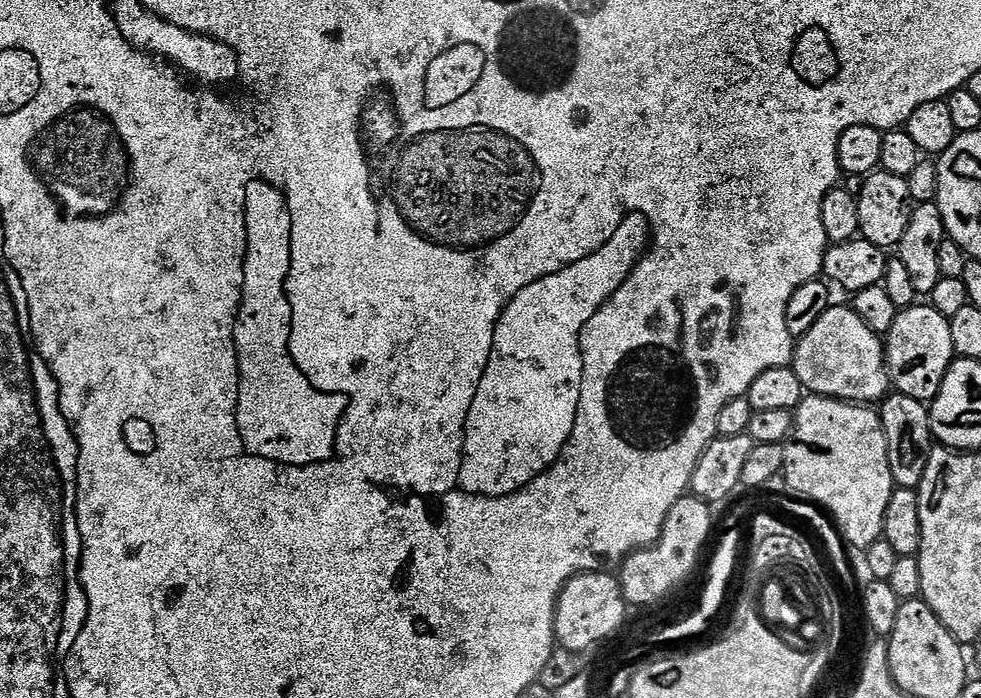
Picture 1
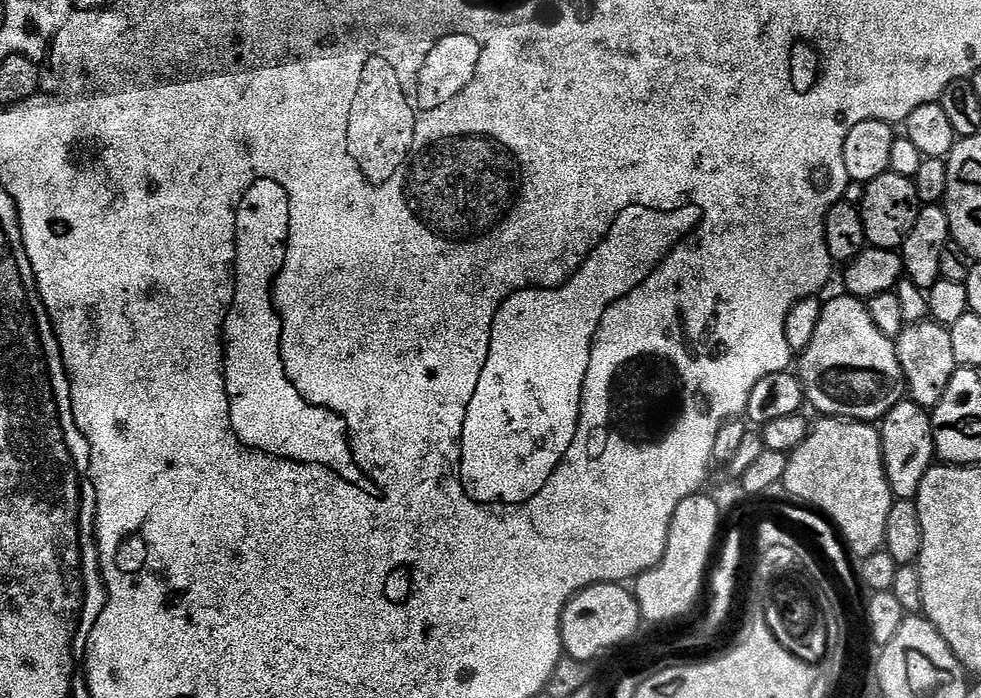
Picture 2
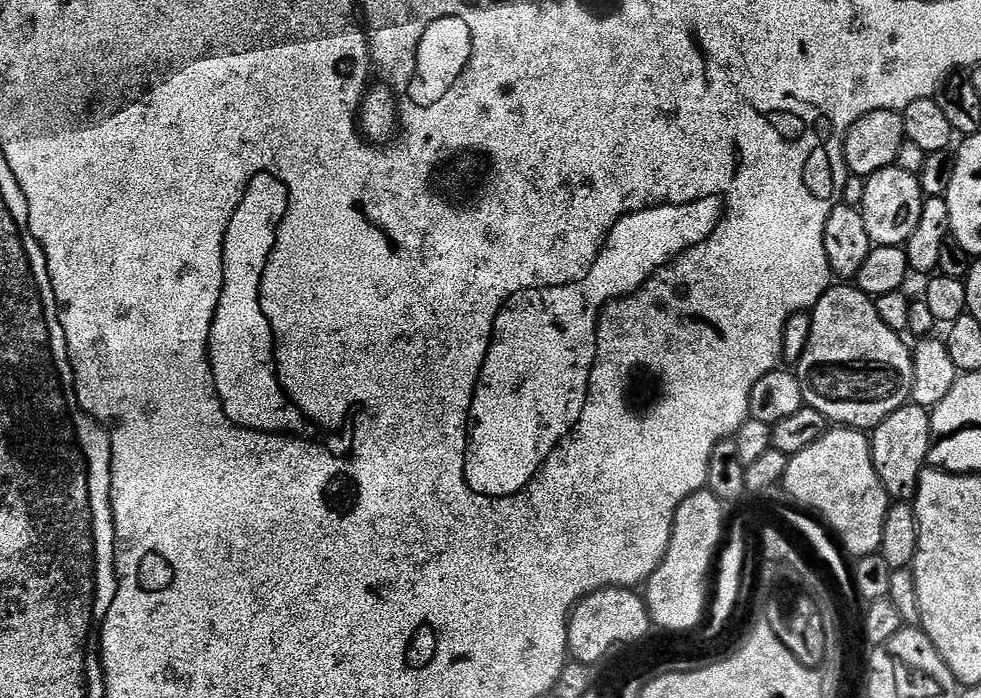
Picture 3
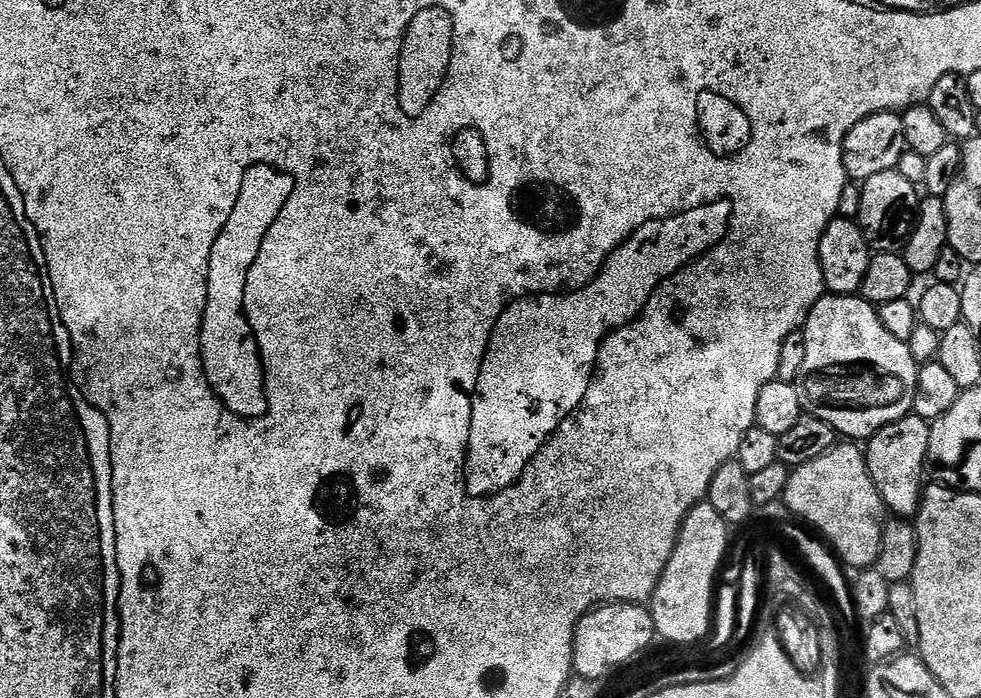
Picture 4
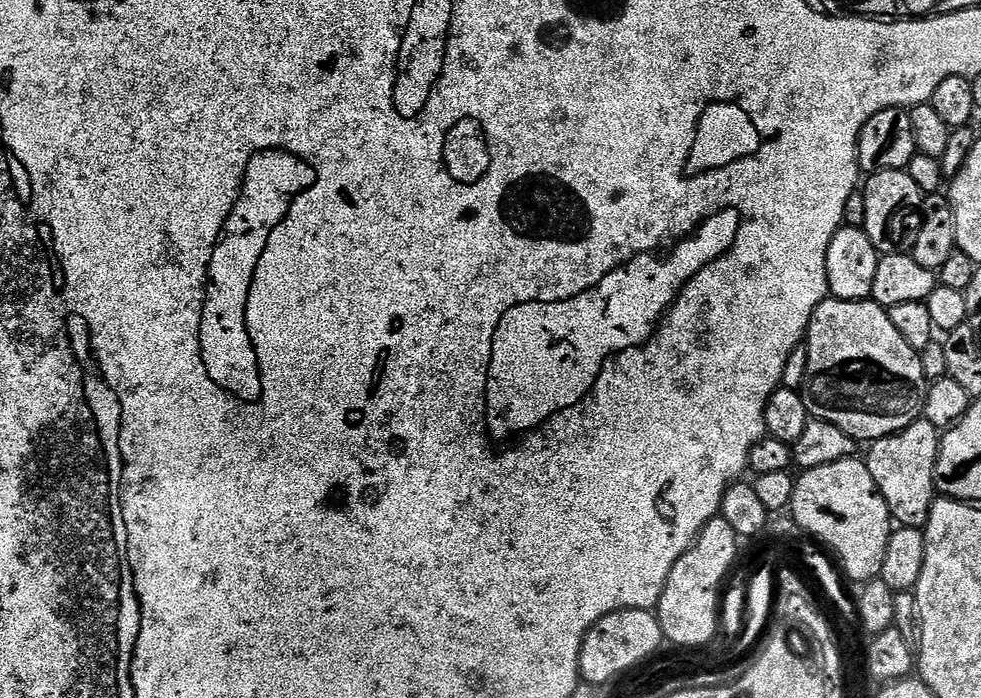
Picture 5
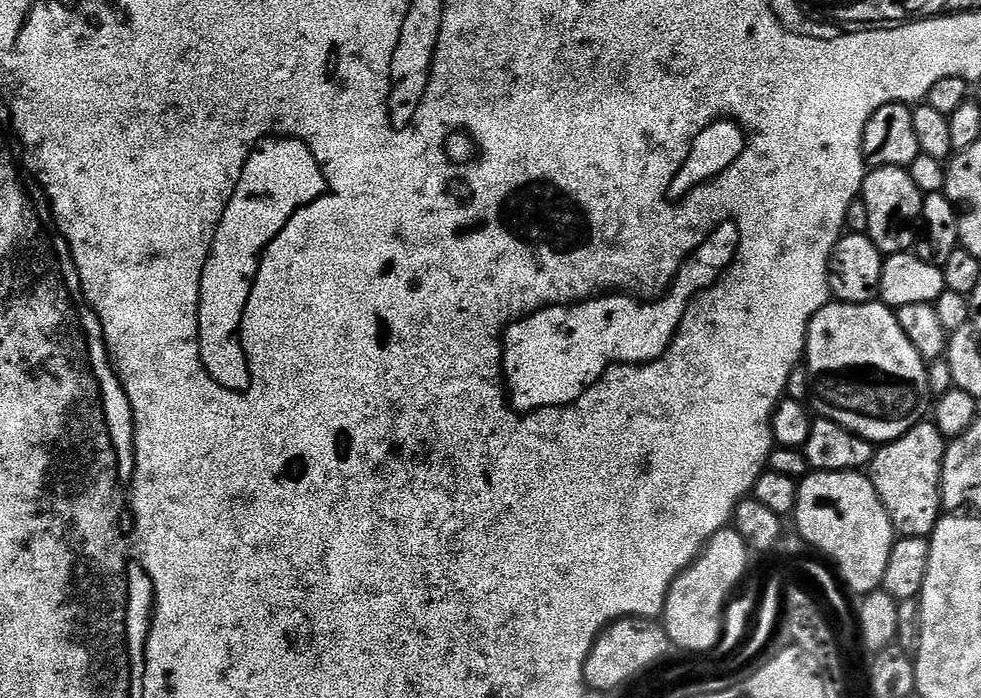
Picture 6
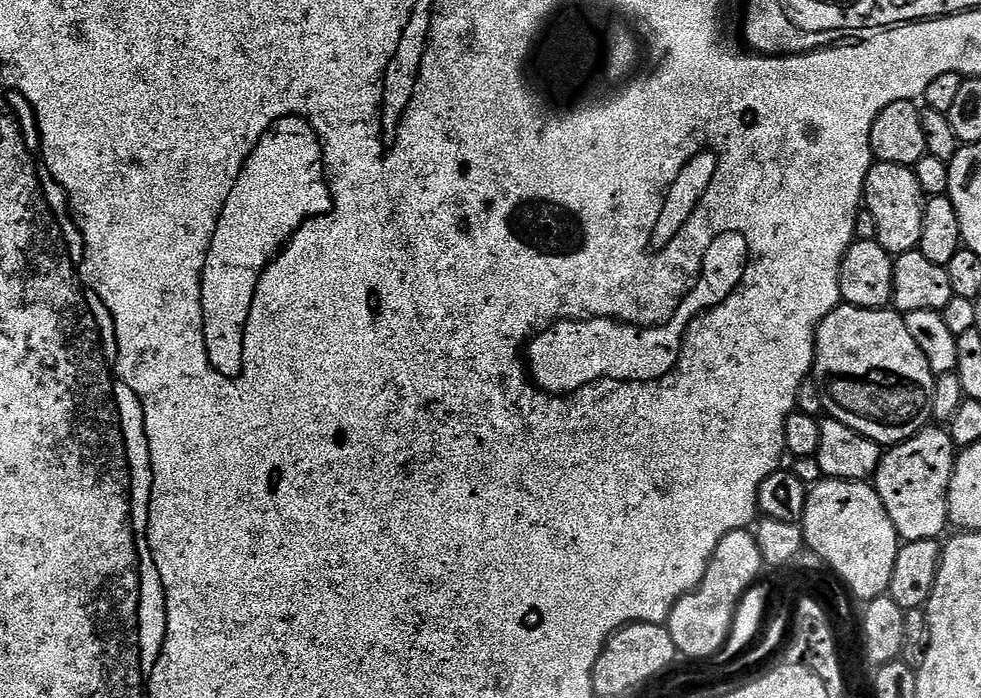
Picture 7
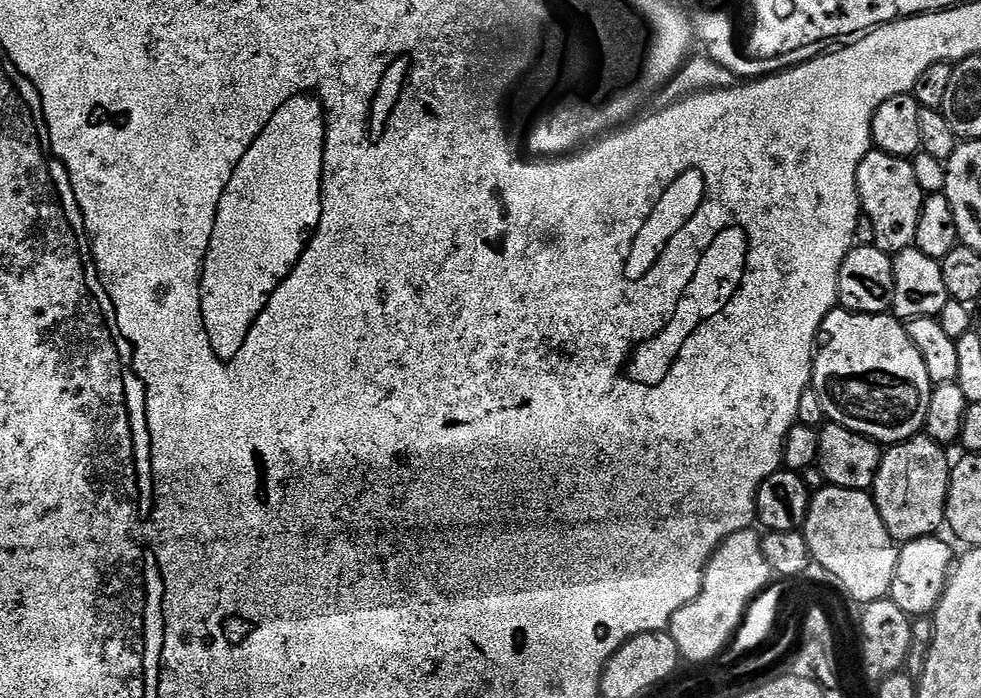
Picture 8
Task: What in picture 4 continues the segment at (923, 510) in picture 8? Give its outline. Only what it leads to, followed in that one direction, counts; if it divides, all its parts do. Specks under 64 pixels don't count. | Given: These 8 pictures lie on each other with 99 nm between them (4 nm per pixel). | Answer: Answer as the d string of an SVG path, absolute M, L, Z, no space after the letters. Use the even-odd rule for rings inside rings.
M909 414L898 422L890 422L890 426L878 430L867 441L866 455L870 478L882 498L885 509L893 517L912 518L920 510L920 501L924 499L926 487L924 472L926 476L931 429L929 421Z

